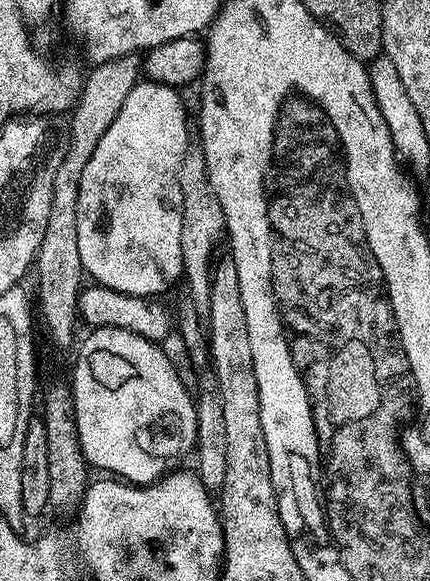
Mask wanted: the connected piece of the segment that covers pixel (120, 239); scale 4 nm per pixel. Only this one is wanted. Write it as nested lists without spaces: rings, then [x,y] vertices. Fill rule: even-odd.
[[[143,79],[124,98],[124,106],[120,106],[120,114],[116,114],[116,122],[104,130],[104,138],[100,138],[96,150],[92,150],[92,158],[88,158],[88,166],[84,166],[84,175],[80,177],[80,202],[76,208],[76,238],[80,246],[80,262],[85,275],[91,281],[103,284],[124,294],[158,298],[174,283],[183,279],[182,247],[180,246],[180,230],[182,229],[182,215],[184,214],[184,193],[180,190],[180,166],[184,163],[184,154],[190,149],[192,137],[186,129],[186,108],[182,105],[179,89],[168,85],[158,84],[155,80]]]

